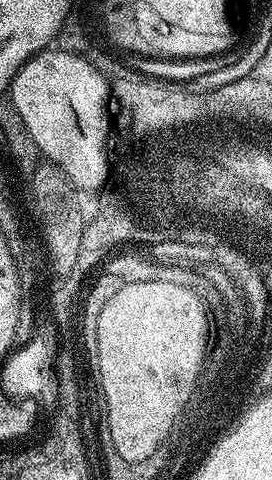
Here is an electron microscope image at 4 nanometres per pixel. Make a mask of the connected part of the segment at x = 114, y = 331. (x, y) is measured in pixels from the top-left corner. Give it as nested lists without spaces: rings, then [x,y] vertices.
[[[122,283],[101,309],[97,320],[100,382],[107,401],[108,434],[122,460],[135,462],[151,454],[161,430],[171,425],[175,410],[183,406],[183,398],[187,398],[187,390],[195,382],[193,368],[199,367],[200,355],[209,343],[209,310],[197,295],[194,289],[176,284]]]

